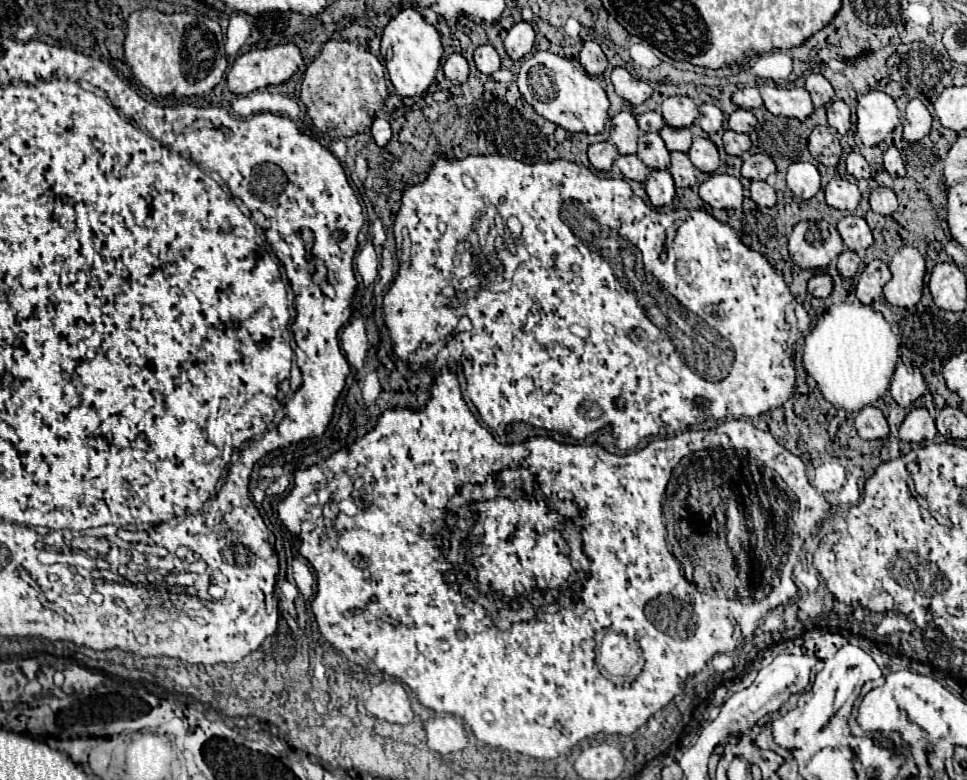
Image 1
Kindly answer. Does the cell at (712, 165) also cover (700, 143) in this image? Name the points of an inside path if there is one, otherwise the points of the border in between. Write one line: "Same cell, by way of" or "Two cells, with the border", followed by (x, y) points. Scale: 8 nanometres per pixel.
Same cell, by way of (713, 153)

